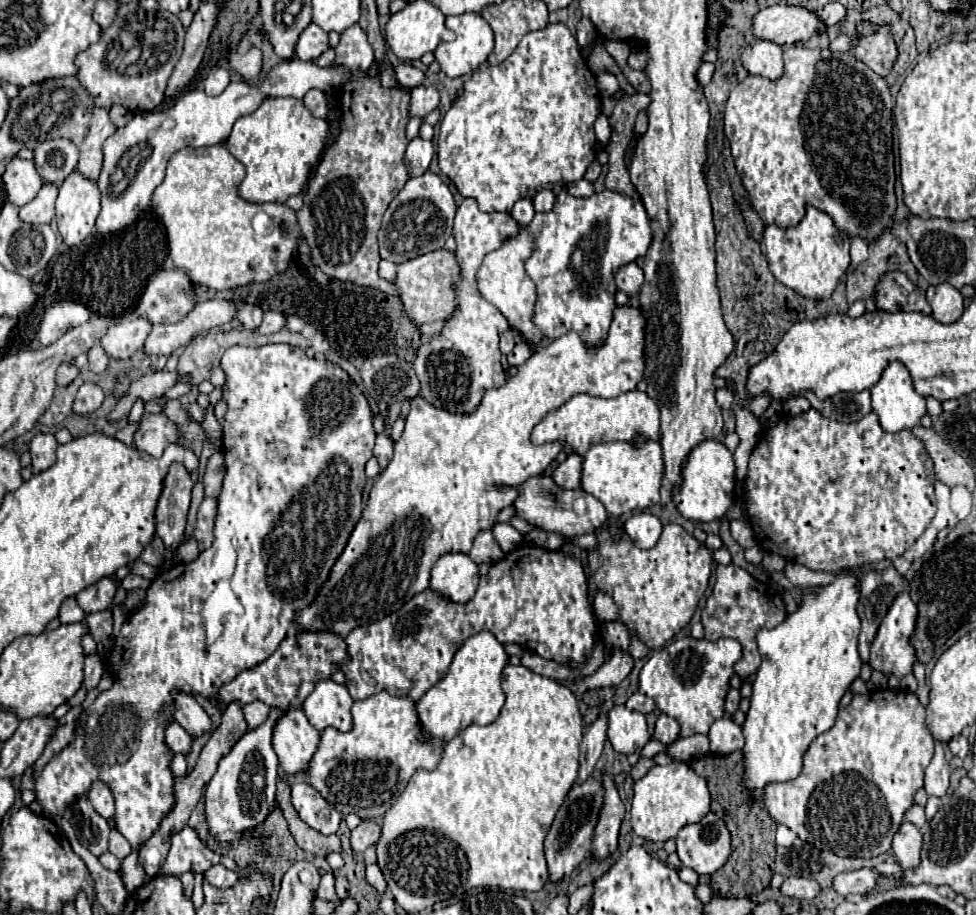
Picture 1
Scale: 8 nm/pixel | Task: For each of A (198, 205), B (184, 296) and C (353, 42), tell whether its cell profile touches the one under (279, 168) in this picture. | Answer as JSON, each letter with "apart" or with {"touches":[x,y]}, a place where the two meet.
{"A":{"touches":[243,179]},"B":"apart","C":{"touches":[314,168]}}

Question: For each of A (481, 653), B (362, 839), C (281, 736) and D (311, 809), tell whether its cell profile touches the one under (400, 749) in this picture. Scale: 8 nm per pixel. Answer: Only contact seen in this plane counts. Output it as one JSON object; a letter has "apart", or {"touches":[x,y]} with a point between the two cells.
{"A":{"touches":[424,728]},"B":{"touches":[369,819]},"C":{"touches":[313,753]},"D":{"touches":[322,796]}}

